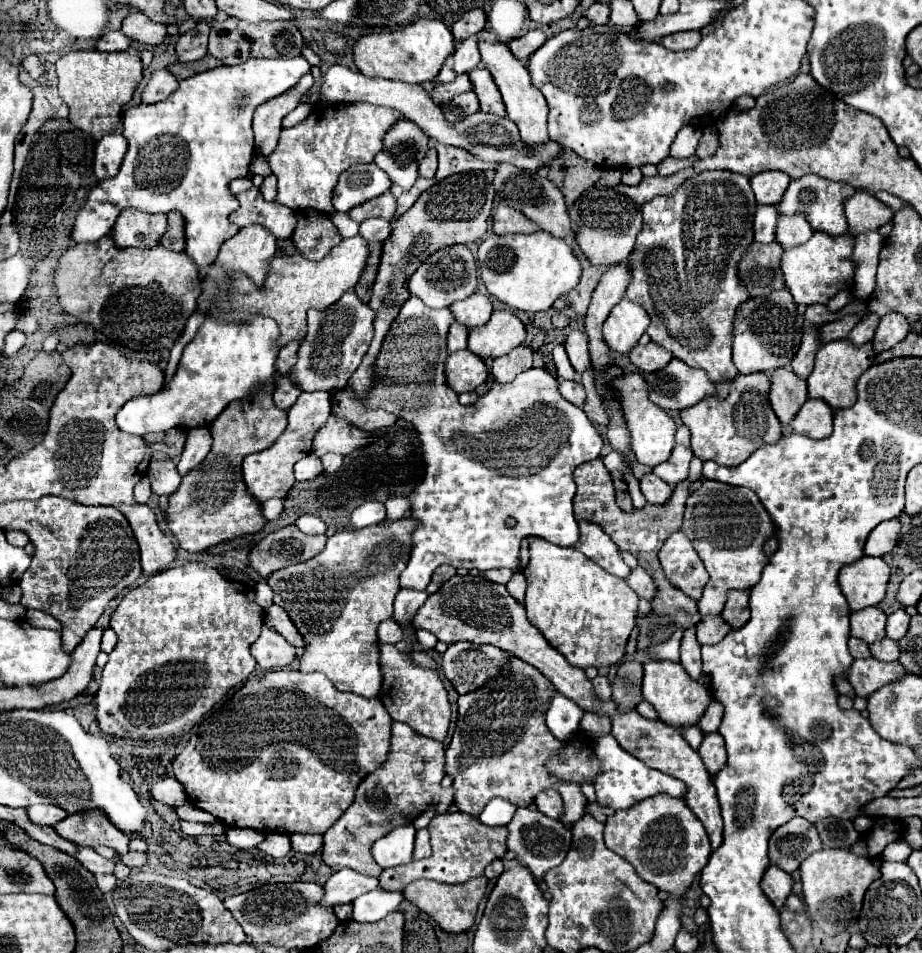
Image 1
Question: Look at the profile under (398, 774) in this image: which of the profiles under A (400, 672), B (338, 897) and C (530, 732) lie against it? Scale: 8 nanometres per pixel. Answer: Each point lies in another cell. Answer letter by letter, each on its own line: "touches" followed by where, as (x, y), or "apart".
A: touches (416, 731)
B: touches (357, 871)
C: touches (444, 762)

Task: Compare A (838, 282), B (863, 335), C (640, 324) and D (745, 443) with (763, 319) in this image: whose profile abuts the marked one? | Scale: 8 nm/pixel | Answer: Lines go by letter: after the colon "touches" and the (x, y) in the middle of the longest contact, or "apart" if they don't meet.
A: touches (792, 296)
B: apart
C: apart
D: touches (754, 371)

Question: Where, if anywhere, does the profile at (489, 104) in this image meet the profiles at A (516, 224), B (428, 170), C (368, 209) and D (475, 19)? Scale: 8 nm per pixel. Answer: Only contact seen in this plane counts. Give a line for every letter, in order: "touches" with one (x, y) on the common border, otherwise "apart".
A: apart
B: apart
C: apart
D: apart

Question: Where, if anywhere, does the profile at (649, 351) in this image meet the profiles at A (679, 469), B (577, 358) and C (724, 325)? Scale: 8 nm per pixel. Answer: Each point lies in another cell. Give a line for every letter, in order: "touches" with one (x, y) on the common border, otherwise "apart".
A: apart
B: apart
C: touches (663, 347)

